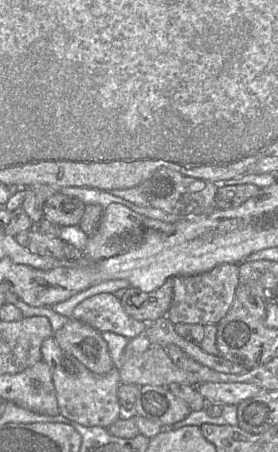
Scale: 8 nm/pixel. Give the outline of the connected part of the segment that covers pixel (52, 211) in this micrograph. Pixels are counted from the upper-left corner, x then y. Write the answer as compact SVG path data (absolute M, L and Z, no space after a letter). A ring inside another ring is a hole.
M59 191L49 197L43 206L43 218L59 226L79 225L86 204Z

